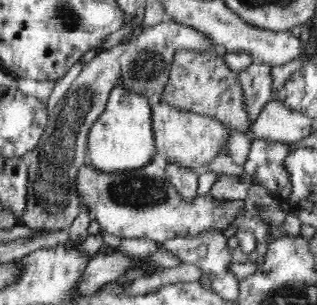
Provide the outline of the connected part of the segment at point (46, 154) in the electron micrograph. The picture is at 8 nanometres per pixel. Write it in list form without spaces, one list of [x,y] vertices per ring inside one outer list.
[[[167,18],[154,26],[128,33],[122,42],[104,52],[99,50],[80,70],[55,107],[48,110],[50,119],[39,143],[24,156],[28,162],[29,178],[27,212],[22,225],[41,232],[65,230],[79,216],[81,204],[76,193],[77,168],[85,161],[86,139],[91,125],[104,112],[114,86],[119,84],[122,90],[143,96],[150,102],[160,101],[176,52],[210,52],[213,49],[219,48],[205,32]]]

